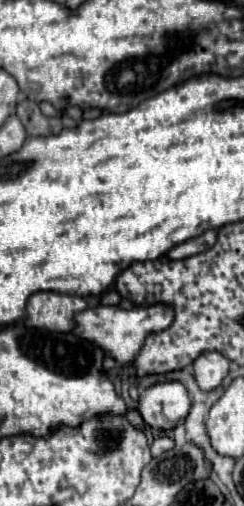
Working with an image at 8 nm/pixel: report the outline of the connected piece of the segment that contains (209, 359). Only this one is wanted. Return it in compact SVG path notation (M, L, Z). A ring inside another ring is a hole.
M204 352L194 360L194 378L202 390L214 390L228 374L228 360L220 352Z

